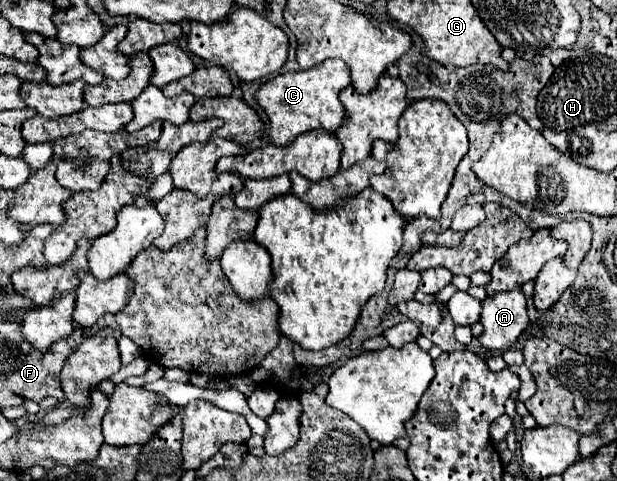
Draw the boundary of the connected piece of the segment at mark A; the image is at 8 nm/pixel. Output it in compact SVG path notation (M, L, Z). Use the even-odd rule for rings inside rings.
M521 287L507 293L495 293L495 297L483 299L481 321L483 333L477 337L485 349L509 349L515 345L519 335L527 329L527 297Z

